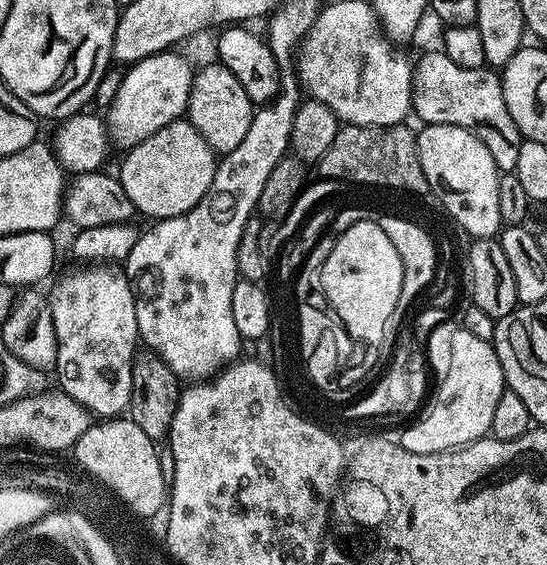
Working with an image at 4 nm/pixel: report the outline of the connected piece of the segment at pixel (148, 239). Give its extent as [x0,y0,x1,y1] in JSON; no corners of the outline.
[123,73,302,380]

